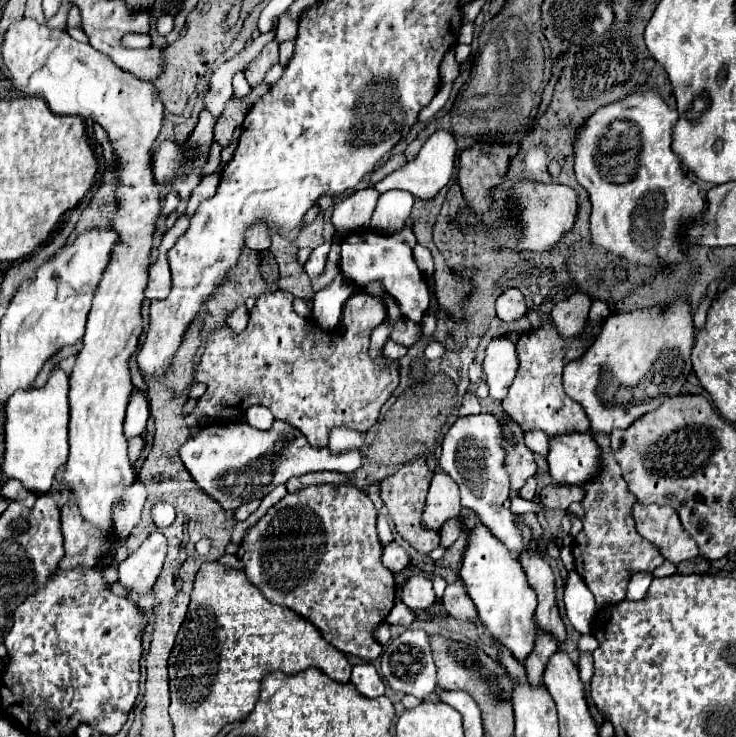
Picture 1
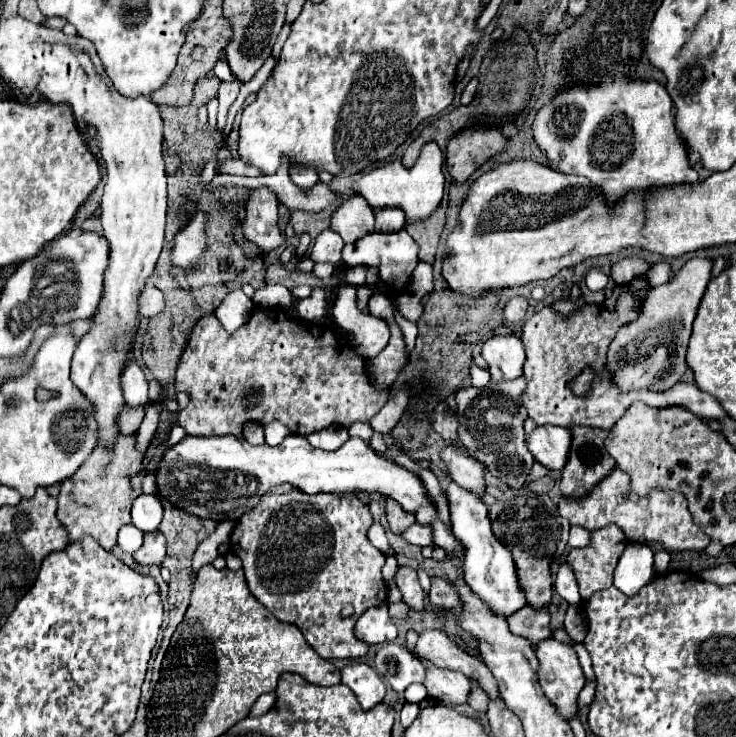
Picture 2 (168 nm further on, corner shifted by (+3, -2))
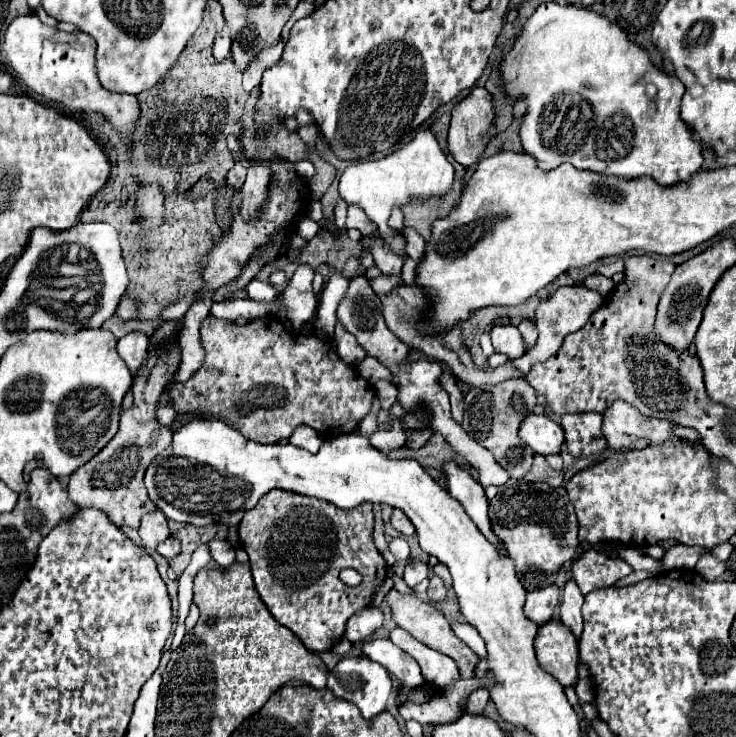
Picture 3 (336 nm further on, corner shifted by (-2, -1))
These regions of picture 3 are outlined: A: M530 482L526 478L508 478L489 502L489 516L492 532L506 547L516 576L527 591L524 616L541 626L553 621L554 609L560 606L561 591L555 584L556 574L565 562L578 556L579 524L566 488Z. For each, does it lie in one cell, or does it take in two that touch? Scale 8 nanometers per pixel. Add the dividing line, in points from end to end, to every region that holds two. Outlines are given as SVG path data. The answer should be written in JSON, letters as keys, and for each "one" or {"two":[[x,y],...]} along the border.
{"A":{"two":[[554,584],[540,588],[527,592]]}}

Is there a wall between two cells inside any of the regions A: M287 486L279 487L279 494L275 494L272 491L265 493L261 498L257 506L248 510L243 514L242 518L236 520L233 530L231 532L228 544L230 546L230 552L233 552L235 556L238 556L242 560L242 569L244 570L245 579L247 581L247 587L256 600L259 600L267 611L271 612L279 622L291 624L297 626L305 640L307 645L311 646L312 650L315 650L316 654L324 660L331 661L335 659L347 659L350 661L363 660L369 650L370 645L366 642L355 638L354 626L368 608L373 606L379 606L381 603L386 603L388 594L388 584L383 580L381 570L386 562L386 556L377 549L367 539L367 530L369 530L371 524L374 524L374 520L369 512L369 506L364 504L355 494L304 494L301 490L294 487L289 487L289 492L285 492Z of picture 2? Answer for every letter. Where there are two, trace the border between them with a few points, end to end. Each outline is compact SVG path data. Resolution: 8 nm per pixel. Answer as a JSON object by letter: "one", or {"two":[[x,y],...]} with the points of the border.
{"A":"one"}

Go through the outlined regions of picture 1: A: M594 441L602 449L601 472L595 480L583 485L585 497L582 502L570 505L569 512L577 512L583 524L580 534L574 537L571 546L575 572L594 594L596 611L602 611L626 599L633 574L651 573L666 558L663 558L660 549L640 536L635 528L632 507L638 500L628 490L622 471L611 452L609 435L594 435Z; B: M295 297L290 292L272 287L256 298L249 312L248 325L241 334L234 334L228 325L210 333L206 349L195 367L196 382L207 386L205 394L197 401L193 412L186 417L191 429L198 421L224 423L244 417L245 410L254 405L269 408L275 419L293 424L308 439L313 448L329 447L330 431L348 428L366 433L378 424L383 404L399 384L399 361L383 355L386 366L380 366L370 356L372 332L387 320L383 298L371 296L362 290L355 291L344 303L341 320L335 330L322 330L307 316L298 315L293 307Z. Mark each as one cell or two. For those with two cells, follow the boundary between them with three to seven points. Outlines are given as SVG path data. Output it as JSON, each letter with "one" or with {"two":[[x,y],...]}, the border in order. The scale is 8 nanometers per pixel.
{"A":"one","B":"one"}

